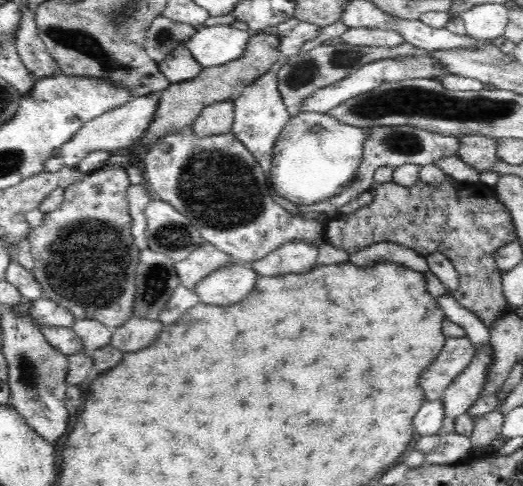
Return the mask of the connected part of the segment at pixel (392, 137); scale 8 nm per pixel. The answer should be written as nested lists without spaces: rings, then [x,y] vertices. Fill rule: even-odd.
[[[378,126],[366,130],[366,137],[363,144],[362,162],[353,185],[349,186],[349,189],[346,189],[339,196],[329,200],[310,206],[297,205],[297,210],[299,210],[298,215],[301,218],[317,220],[319,214],[325,214],[327,218],[330,218],[337,207],[343,206],[346,202],[351,202],[358,195],[372,189],[373,184],[375,184],[374,174],[377,170],[383,168],[383,166],[396,169],[398,166],[403,166],[404,164],[414,164],[422,167],[431,165],[445,156],[456,155],[459,139],[454,136],[429,132],[417,126]]]

